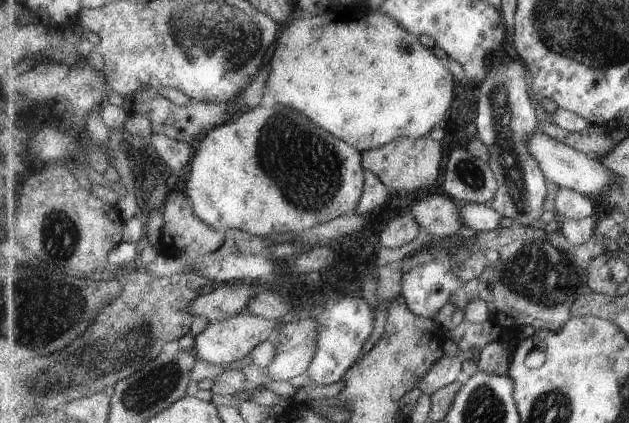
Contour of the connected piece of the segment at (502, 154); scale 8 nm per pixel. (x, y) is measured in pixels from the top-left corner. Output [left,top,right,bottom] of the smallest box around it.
[474,50,549,225]

